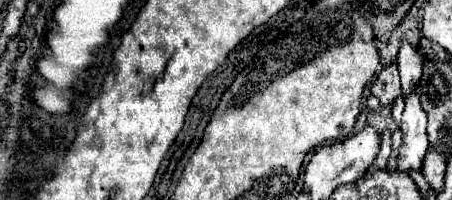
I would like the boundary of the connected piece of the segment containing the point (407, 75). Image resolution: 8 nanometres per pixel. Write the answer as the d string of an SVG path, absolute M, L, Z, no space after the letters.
M407 40L401 42L399 46L399 54L397 54L397 64L399 64L399 74L401 74L401 94L409 94L415 84L421 78L421 70L423 70L423 62L425 56L421 54L419 48L415 48L413 44L409 44Z

